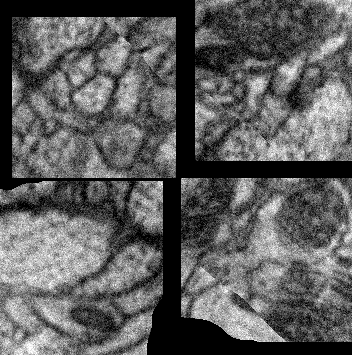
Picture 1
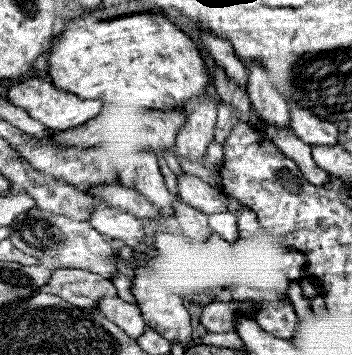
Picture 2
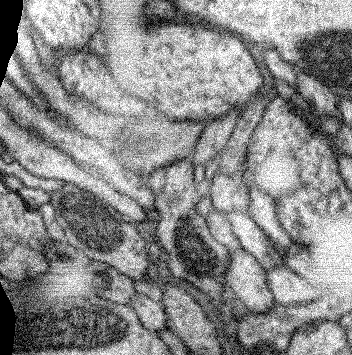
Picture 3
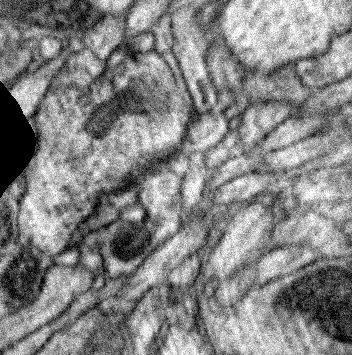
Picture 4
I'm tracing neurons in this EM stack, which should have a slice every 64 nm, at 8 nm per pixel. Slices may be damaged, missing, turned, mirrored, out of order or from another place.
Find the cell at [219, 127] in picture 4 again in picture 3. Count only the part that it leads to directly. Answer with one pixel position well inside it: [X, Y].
[229, 195]

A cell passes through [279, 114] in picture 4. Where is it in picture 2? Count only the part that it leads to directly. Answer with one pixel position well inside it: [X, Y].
[142, 170]

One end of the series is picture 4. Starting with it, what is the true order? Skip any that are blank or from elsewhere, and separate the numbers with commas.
4, 2, 3, 1

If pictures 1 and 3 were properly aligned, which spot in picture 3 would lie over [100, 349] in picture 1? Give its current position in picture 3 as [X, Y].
[124, 186]

